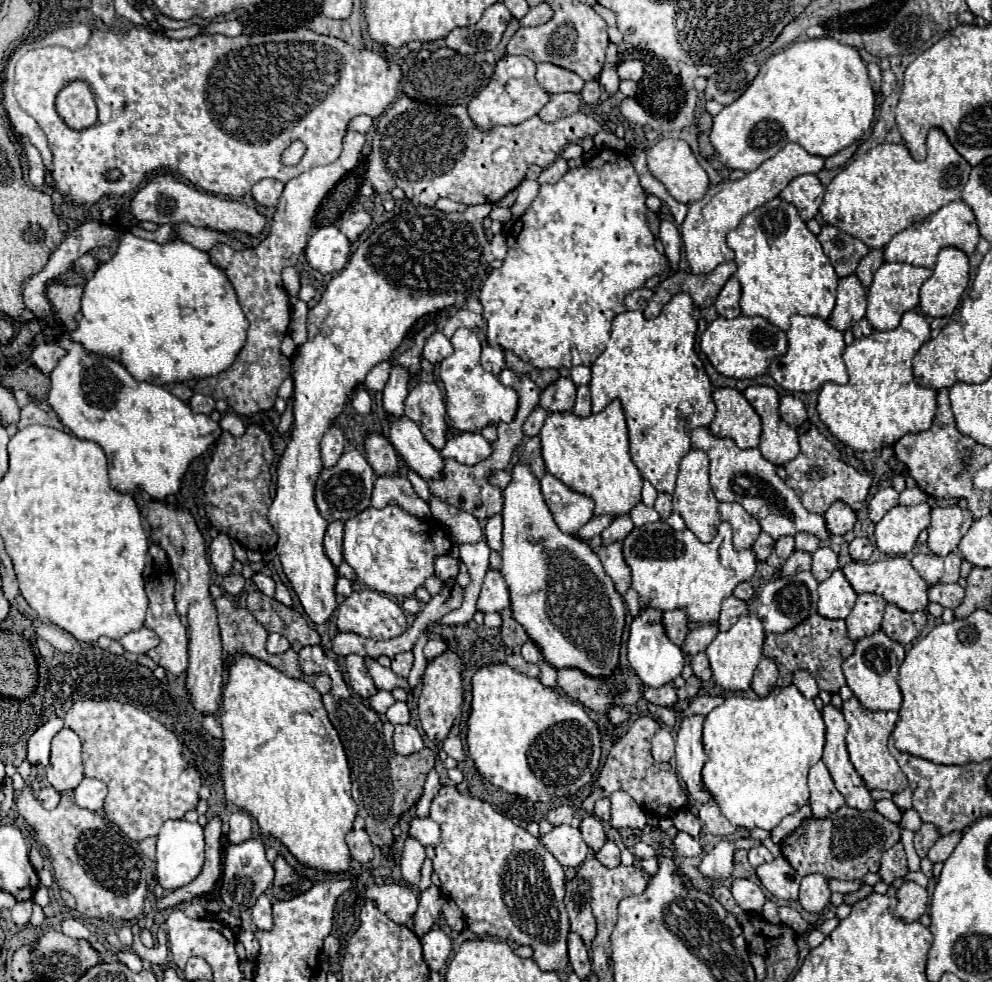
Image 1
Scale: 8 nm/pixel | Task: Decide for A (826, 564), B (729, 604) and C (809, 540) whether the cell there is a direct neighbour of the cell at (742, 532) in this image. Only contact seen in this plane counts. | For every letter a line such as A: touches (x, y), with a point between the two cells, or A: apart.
A: apart
B: apart
C: apart

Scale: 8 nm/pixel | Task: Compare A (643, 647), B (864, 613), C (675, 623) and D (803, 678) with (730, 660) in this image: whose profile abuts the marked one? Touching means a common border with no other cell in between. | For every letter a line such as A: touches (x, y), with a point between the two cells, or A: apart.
A: apart
B: apart
C: apart
D: apart

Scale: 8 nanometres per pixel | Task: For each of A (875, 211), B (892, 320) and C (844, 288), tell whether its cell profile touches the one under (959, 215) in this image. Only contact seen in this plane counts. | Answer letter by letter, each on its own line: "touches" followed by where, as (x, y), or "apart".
A: touches (921, 219)
B: touches (909, 263)
C: apart

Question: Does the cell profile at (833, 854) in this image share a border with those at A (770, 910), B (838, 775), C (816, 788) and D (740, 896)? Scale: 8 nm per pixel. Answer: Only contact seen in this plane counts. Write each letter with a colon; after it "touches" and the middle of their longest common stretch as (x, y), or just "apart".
A: apart
B: touches (859, 809)
C: touches (829, 814)
D: apart

